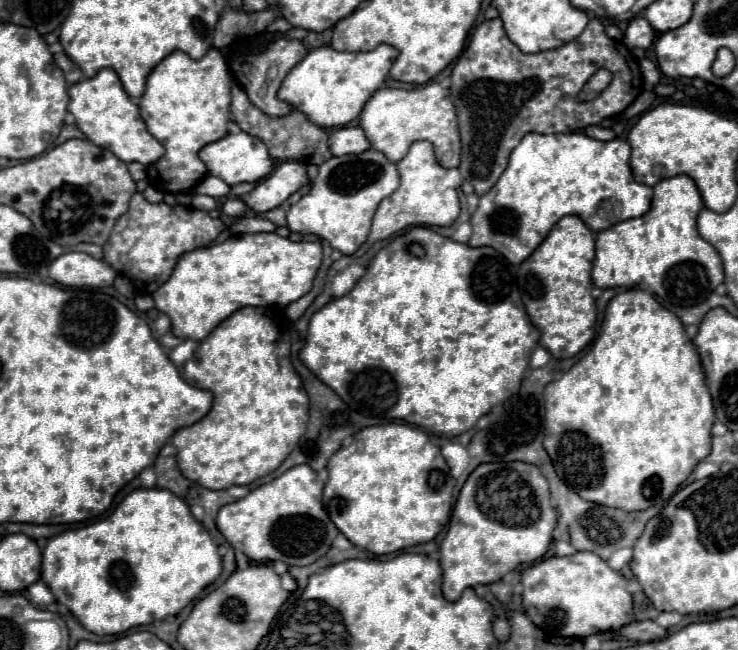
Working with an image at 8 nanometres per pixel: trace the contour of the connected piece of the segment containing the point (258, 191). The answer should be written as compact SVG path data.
M283 162L273 174L263 178L245 198L245 204L257 214L281 206L293 192L307 182L307 170L301 162Z

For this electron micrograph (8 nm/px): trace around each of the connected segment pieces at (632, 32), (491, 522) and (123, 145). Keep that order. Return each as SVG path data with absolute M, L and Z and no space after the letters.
M637 16L629 22L627 26L627 32L625 32L625 46L629 48L649 48L655 40L655 30L651 28L651 24L643 18L643 16Z
M525 462L481 464L469 474L455 502L447 536L439 548L439 562L443 568L443 596L447 600L455 602L465 588L475 588L477 584L493 584L519 564L531 564L543 558L551 544L553 530L557 524L555 510L549 504L547 488L549 484L545 476L539 472L539 468Z
M105 68L93 78L73 84L69 88L69 98L69 112L75 116L75 124L87 136L87 140L111 150L125 164L139 162L149 166L163 156L163 146L147 132L139 116L139 106L125 94L119 76L113 70Z

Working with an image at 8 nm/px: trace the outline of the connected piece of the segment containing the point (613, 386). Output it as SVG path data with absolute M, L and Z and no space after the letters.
M640 288L627 289L621 294L617 294L615 298L611 298L611 302L607 304L607 310L605 310L601 332L593 340L587 354L569 372L565 372L559 380L549 382L545 386L545 450L547 450L549 458L553 460L553 464L557 466L557 474L583 500L611 506L611 508L621 508L627 512L645 510L645 508L653 506L655 502L667 502L677 492L677 488L687 480L687 476L697 466L697 462L709 454L713 420L715 420L713 402L711 402L709 388L705 384L705 376L701 370L701 360L699 360L699 354L695 350L695 344L685 334L681 320L673 312L663 308L649 292Z

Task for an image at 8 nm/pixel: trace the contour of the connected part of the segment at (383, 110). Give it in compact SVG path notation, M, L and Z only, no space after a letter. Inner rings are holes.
M429 82L423 88L415 90L397 90L397 88L381 88L377 90L365 104L359 116L359 128L365 132L373 150L383 152L387 160L393 164L399 162L411 142L427 140L433 144L435 156L443 168L455 168L461 156L461 140L457 128L455 108L449 100L449 90L439 82Z

